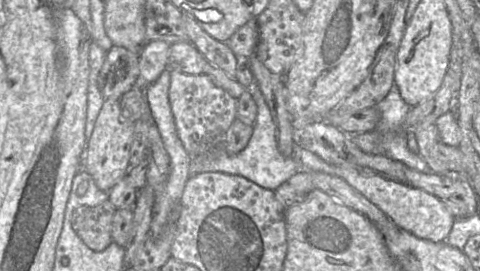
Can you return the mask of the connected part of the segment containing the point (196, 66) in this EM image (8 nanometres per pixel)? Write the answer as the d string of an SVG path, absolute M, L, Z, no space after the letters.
M189 41L171 44L167 69L185 74L204 74L207 59Z

